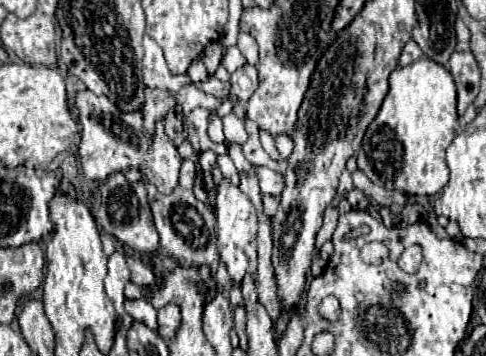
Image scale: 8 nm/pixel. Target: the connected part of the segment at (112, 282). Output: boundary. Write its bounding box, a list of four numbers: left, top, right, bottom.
[106,252,132,328]

